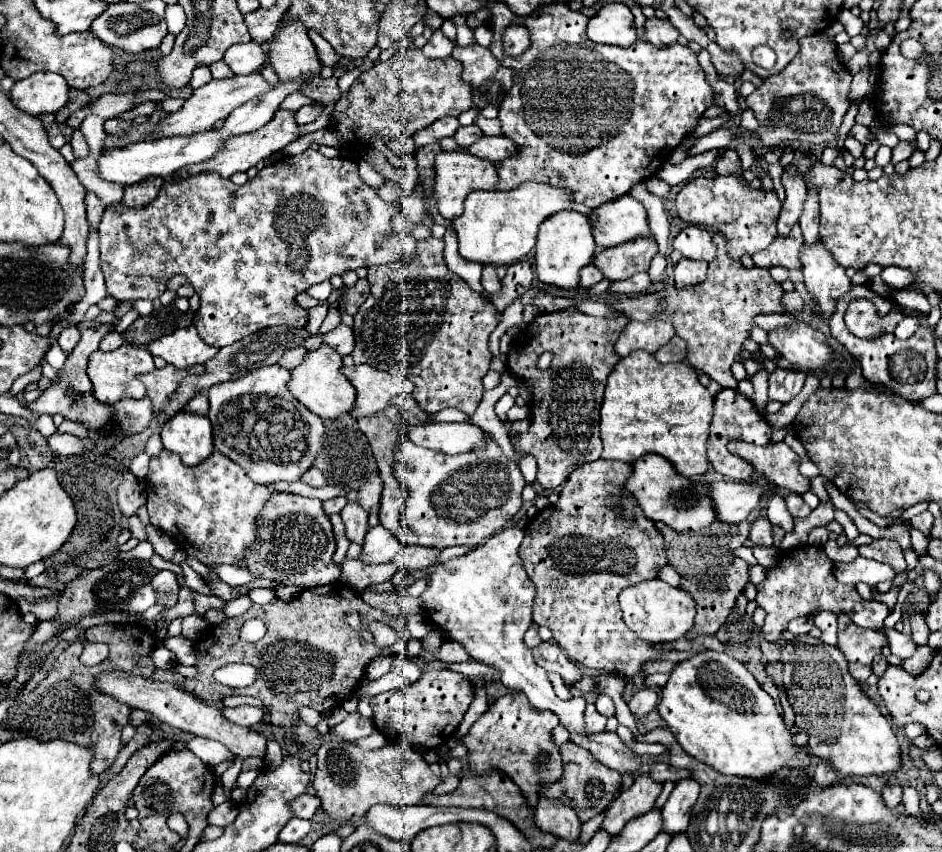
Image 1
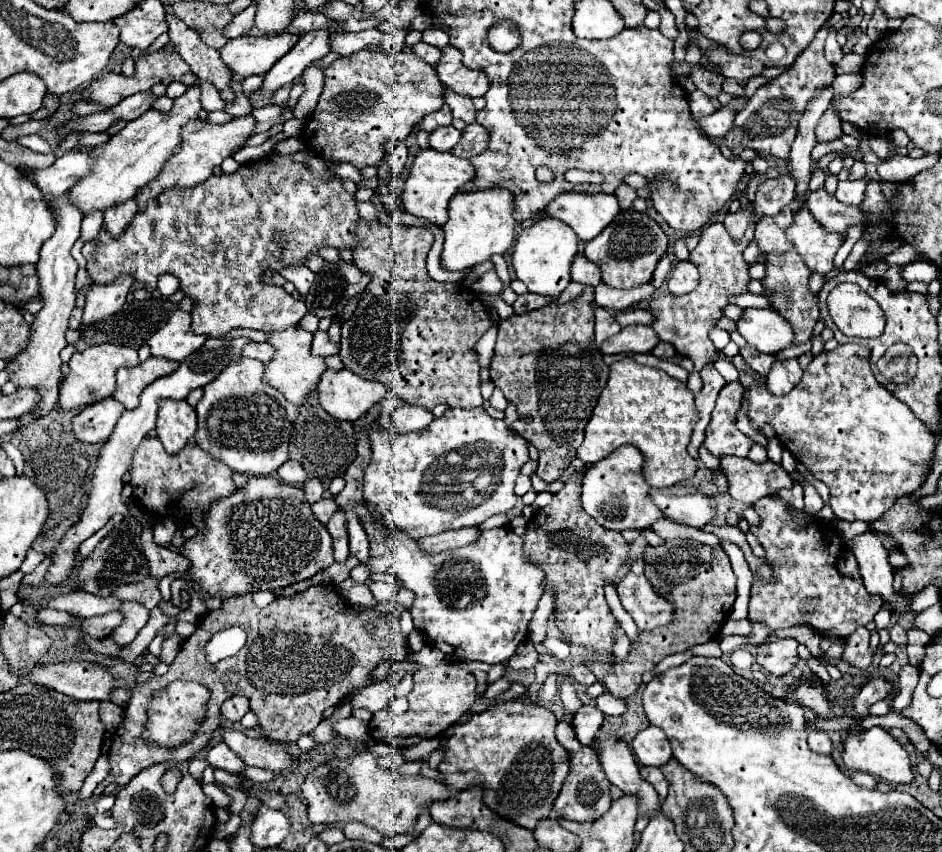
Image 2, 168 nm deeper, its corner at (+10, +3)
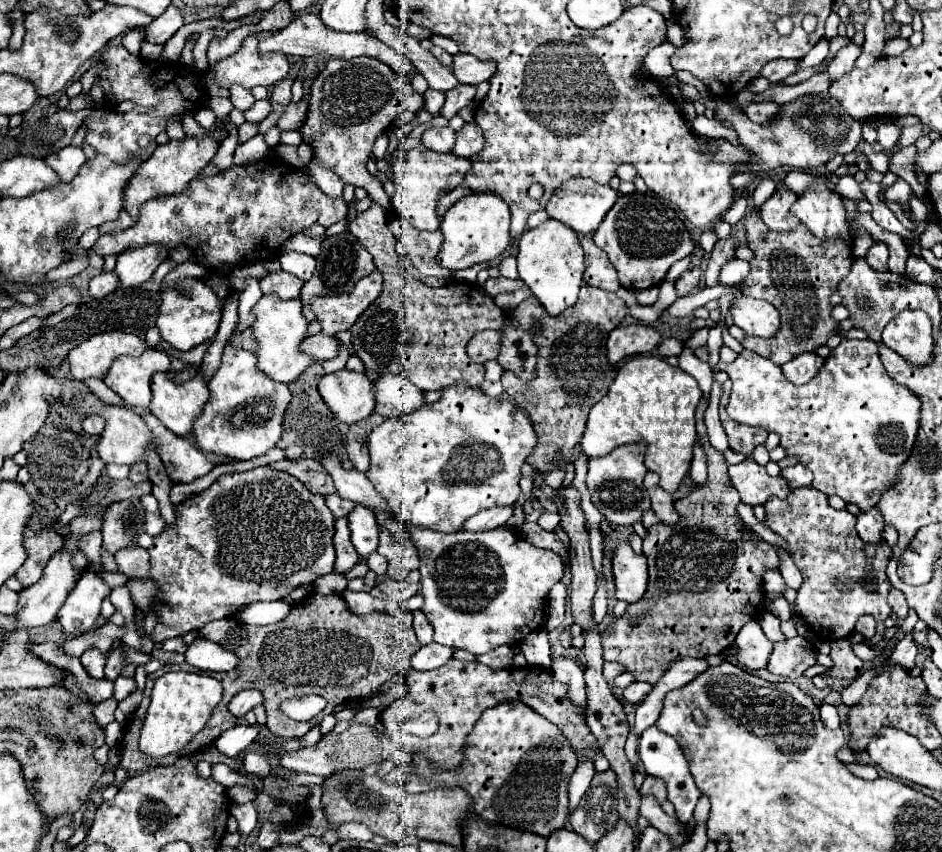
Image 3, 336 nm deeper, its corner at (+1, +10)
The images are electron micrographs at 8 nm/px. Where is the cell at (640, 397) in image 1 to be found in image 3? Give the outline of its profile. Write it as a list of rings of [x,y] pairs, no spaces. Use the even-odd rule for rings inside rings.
[[[635,356],[619,368],[607,396],[589,412],[581,448],[587,456],[601,456],[619,444],[645,442],[645,466],[655,470],[661,476],[661,488],[673,494],[691,466],[697,438],[695,410],[699,400],[701,390],[693,376],[669,366],[661,358]]]

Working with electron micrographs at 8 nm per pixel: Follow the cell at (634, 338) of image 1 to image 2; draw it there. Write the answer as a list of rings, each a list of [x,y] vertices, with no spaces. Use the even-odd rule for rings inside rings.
[[[628,325],[602,343],[602,353],[650,353],[658,341],[650,325]]]

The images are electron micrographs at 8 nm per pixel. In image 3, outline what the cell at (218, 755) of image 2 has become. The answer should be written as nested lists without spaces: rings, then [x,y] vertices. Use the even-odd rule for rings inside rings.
[[[247,750],[245,756],[243,756],[243,768],[245,768],[245,772],[257,774],[257,776],[263,778],[263,780],[272,776],[271,768],[269,768],[269,764],[267,764],[267,756],[263,756],[261,752]]]

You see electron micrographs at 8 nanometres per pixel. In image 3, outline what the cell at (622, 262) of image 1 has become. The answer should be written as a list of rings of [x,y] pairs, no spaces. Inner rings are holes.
[[[637,192],[617,198],[615,206],[607,212],[607,218],[603,218],[599,230],[593,234],[593,240],[607,252],[619,272],[623,288],[633,292],[659,286],[665,280],[667,270],[677,260],[689,256],[695,248],[685,222],[675,214],[675,210],[661,204],[655,196]]]

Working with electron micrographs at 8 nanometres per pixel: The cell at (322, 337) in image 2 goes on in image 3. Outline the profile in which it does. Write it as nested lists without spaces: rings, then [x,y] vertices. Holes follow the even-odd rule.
[[[315,334],[315,336],[305,338],[299,344],[299,352],[311,356],[317,362],[331,360],[331,358],[335,358],[339,354],[337,352],[337,340],[333,336],[327,336],[327,334]]]

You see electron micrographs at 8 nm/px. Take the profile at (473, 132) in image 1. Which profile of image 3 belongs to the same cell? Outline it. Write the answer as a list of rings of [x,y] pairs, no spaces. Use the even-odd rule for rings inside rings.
[[[445,126],[445,128],[429,128],[423,132],[421,142],[425,148],[433,152],[451,152],[451,146],[455,144],[455,130]]]

